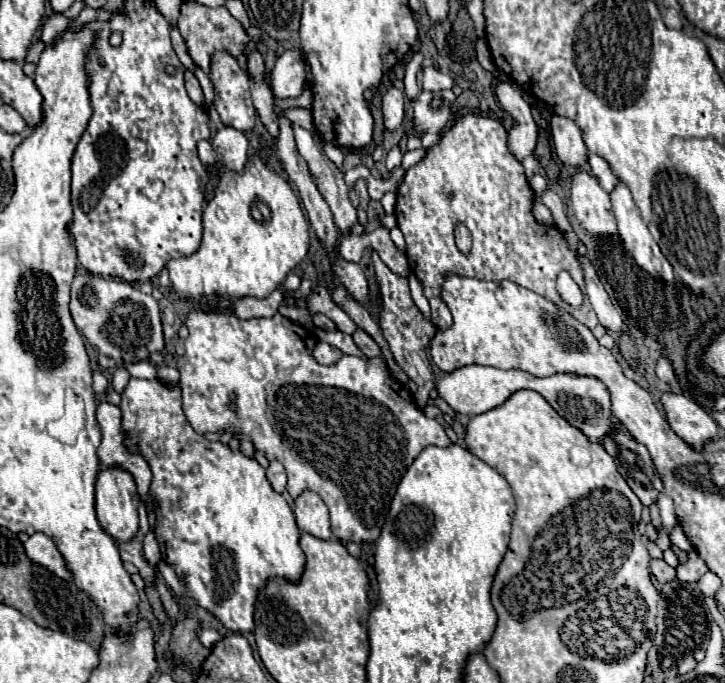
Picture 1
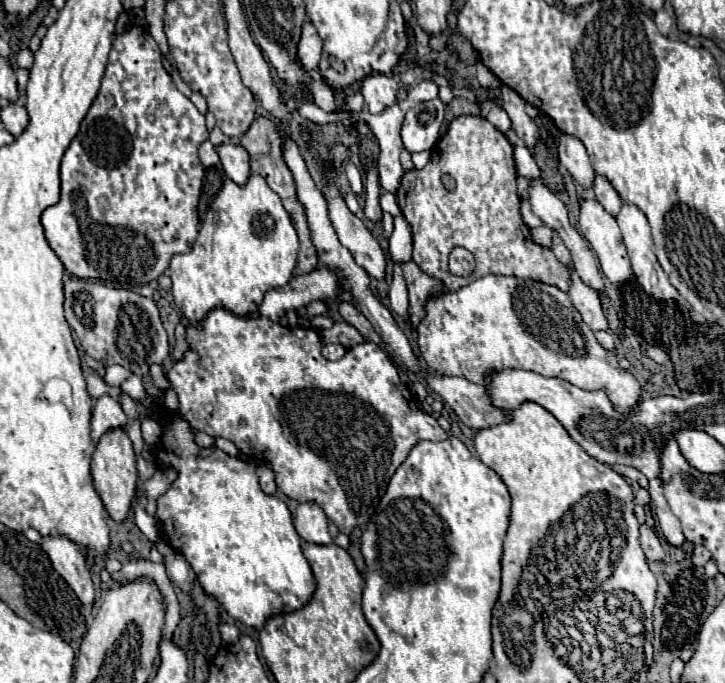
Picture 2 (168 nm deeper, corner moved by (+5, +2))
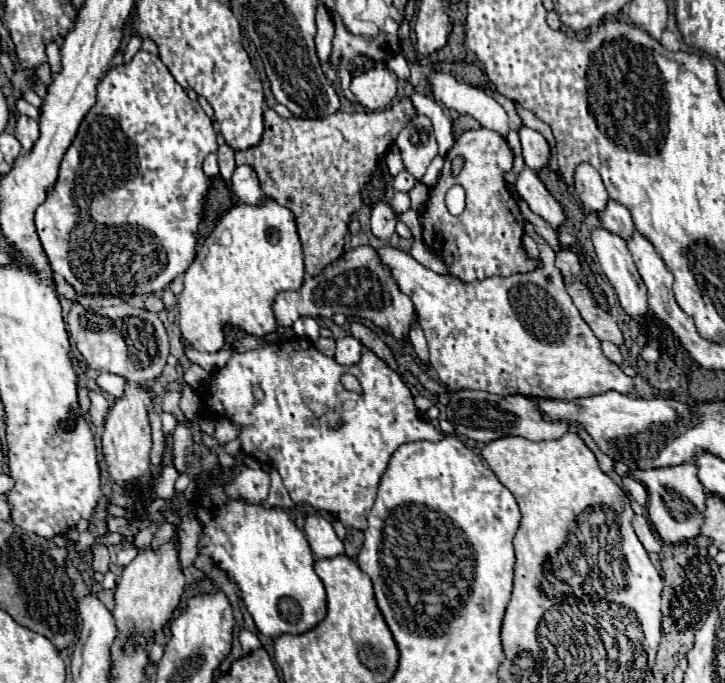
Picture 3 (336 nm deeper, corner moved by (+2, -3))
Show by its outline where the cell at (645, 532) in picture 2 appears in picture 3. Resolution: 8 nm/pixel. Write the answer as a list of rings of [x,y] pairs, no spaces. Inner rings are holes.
[[[634,515],[634,519],[632,519],[632,527],[634,527],[638,539],[642,541],[644,549],[646,549],[648,553],[660,553],[660,549],[662,549],[660,537],[656,535],[656,531],[652,529],[650,521],[648,521],[644,515]]]

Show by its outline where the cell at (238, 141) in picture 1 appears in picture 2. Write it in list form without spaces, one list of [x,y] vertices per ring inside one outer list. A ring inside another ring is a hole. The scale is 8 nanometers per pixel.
[[[227,140],[221,146],[217,146],[217,154],[221,158],[221,164],[227,176],[237,184],[245,184],[251,174],[247,150],[243,150],[243,146],[239,146],[237,142]]]

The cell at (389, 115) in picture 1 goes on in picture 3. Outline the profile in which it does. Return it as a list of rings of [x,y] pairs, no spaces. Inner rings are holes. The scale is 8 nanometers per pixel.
[[[378,61],[372,69],[352,77],[350,91],[354,93],[356,101],[366,109],[384,109],[396,97],[396,75],[388,71],[384,61]]]

